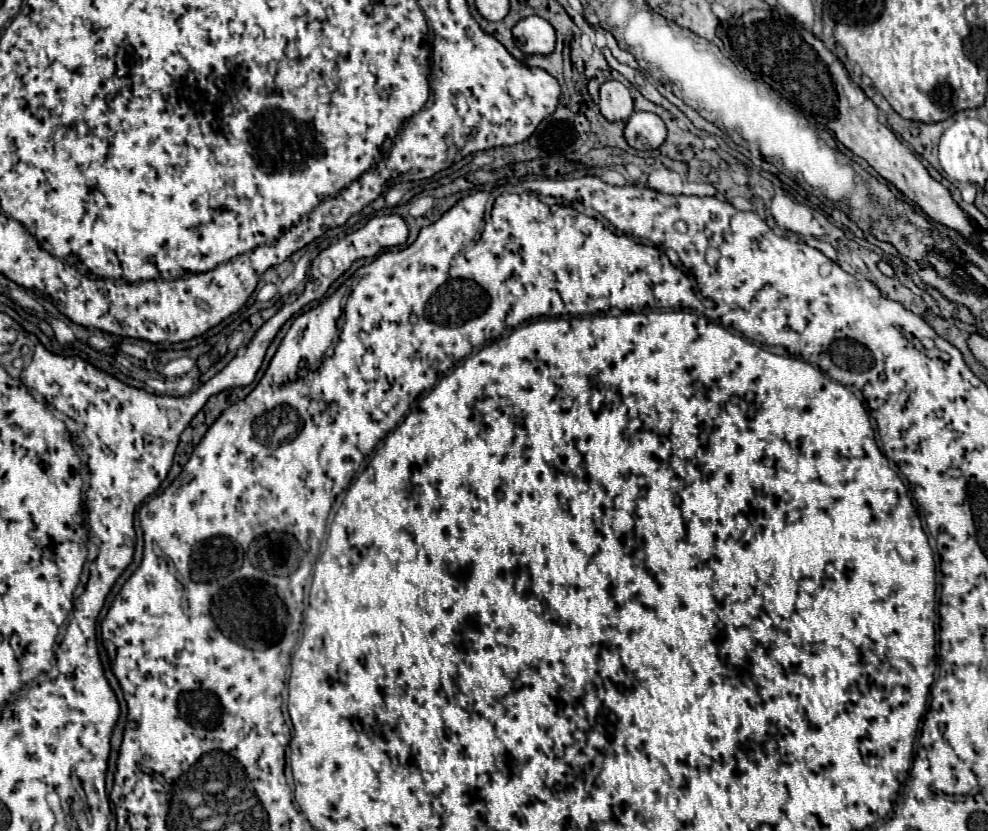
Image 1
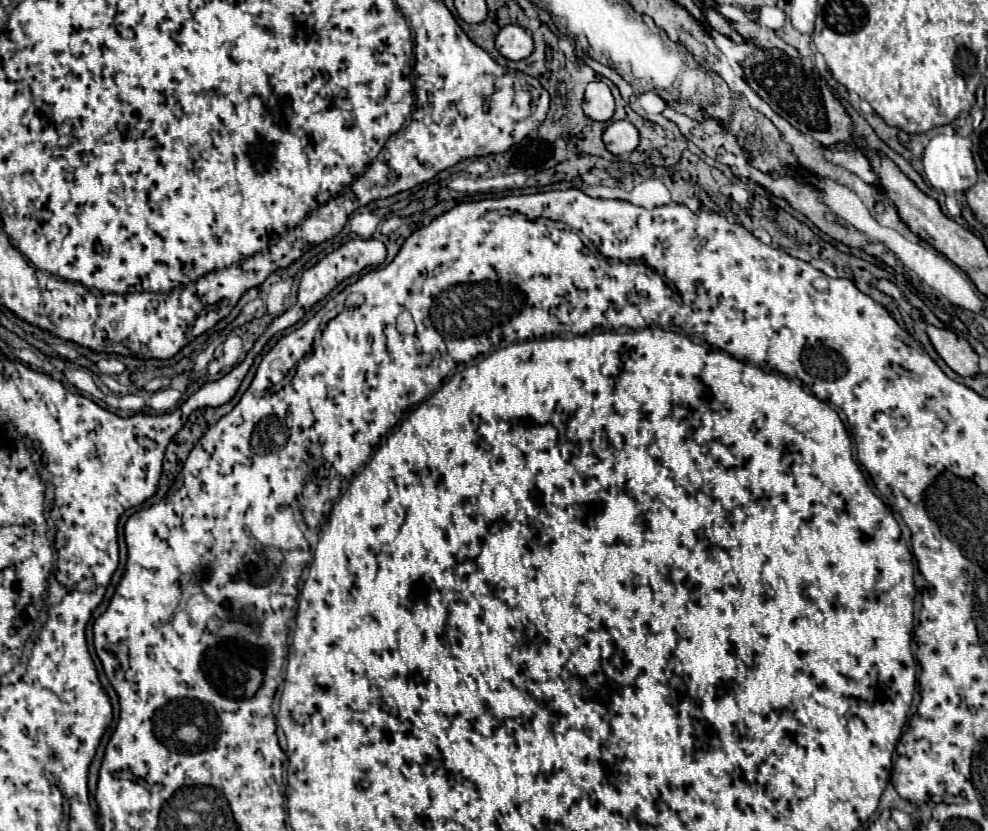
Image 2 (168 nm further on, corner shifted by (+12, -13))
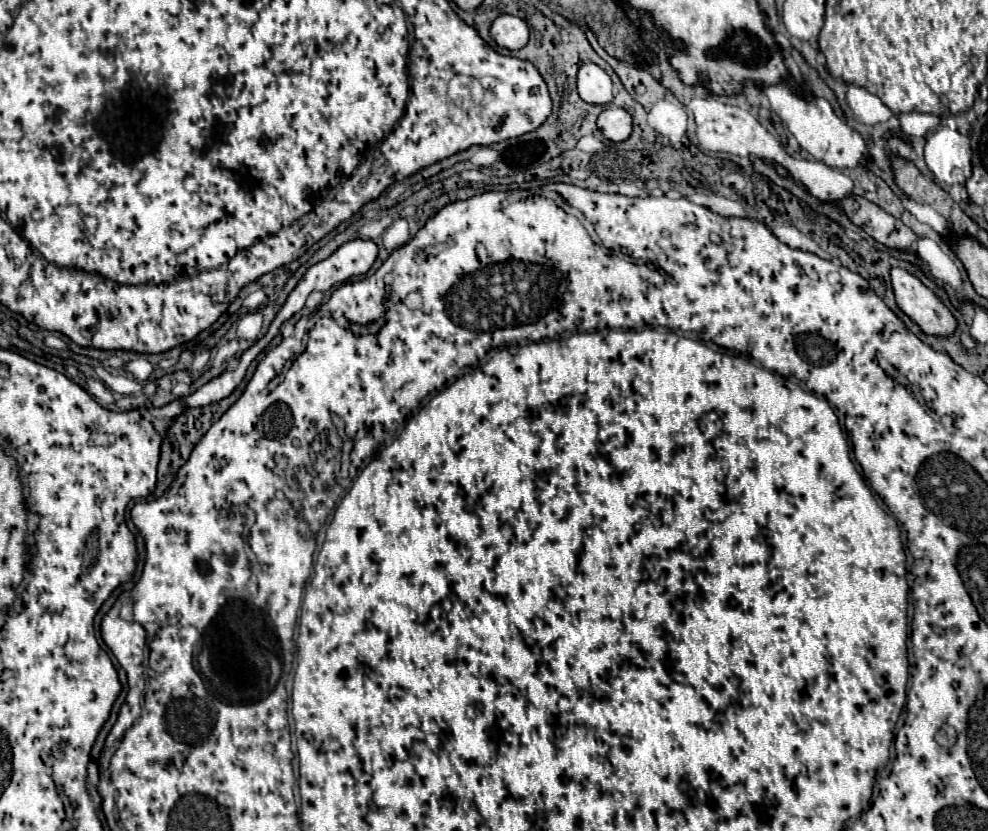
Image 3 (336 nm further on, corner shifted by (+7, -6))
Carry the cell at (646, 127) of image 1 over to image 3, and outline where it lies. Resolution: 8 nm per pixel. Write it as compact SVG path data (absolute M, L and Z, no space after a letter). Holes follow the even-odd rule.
M607 107L605 111L599 113L597 127L599 127L599 131L603 133L605 139L619 143L619 141L625 141L631 135L633 121L631 121L631 115L625 109Z

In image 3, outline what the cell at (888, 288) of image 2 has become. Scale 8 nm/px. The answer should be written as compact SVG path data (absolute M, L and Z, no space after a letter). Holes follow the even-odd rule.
M893 267L891 287L895 291L899 309L907 313L927 335L947 337L955 331L955 317L943 305L943 301L921 283L919 277L911 275L901 267Z

